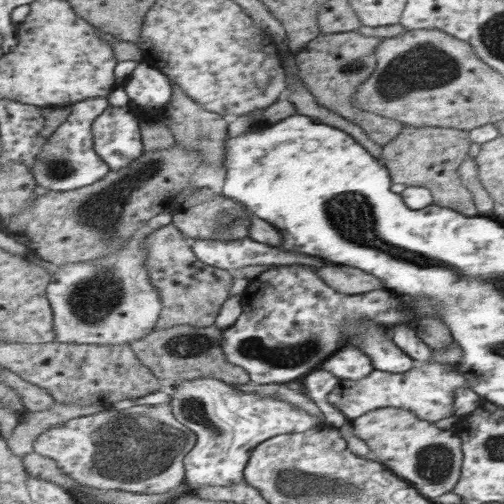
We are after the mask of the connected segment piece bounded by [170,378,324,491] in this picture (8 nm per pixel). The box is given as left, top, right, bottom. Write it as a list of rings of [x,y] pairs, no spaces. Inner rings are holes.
[[[215,378],[178,382],[172,390],[170,398],[175,416],[198,436],[195,448],[185,456],[185,484],[189,485],[194,491],[207,486],[230,487],[233,484],[242,483],[246,478],[246,468],[251,455],[261,443],[265,443],[266,440],[274,436],[310,431],[317,426],[322,426],[324,422],[323,415],[309,414],[305,408],[299,408],[297,404],[293,406],[290,401],[277,400],[273,396],[263,398],[259,394],[243,392],[243,390],[235,388],[235,385],[227,384],[225,380]]]

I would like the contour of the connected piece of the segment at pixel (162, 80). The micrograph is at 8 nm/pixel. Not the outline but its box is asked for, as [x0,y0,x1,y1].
[123,62,173,109]

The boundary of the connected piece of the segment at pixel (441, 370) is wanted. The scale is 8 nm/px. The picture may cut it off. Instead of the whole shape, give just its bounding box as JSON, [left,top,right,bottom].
[327,362,467,422]

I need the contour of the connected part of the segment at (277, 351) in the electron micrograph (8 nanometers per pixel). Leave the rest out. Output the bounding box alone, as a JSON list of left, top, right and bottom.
[221,266,411,384]

